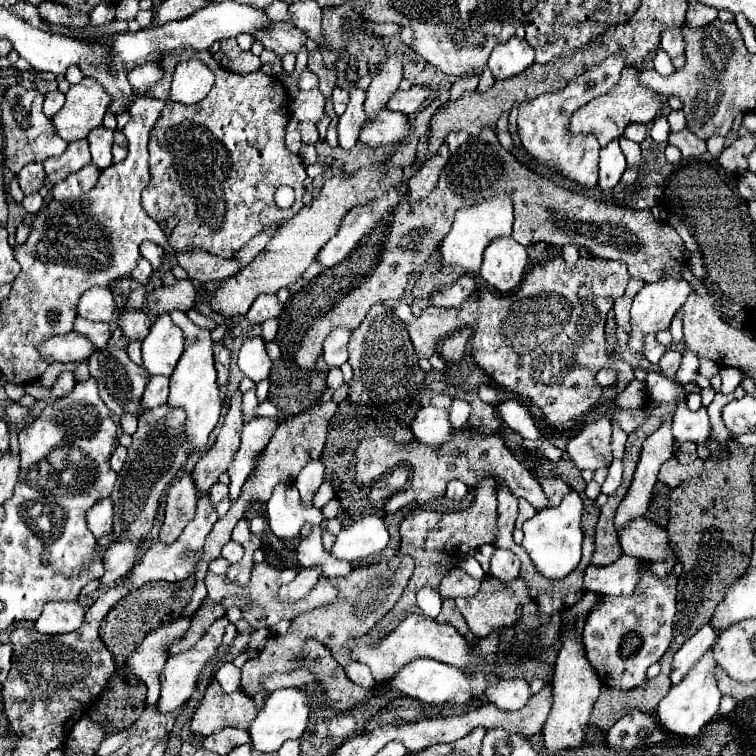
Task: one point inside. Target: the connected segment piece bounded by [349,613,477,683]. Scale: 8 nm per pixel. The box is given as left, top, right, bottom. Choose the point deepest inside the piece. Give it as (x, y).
(416, 636)

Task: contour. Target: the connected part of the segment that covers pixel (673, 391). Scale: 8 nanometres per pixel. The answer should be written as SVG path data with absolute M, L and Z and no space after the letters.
M647 371L647 393L651 397L651 401L659 401L659 403L669 403L669 401L679 401L679 397L685 397L683 387L673 383L671 379L663 377L663 373L659 371Z

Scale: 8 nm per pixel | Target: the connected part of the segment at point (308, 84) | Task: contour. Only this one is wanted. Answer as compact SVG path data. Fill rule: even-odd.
M305 69L297 81L297 89L305 91L305 89L317 89L317 75L311 73L309 69Z

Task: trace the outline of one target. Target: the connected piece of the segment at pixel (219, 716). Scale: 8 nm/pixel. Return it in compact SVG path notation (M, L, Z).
M211 681L205 697L193 713L191 731L207 737L225 727L247 729L255 715L257 703L253 701L253 697L243 693L243 689L227 695L217 681Z

